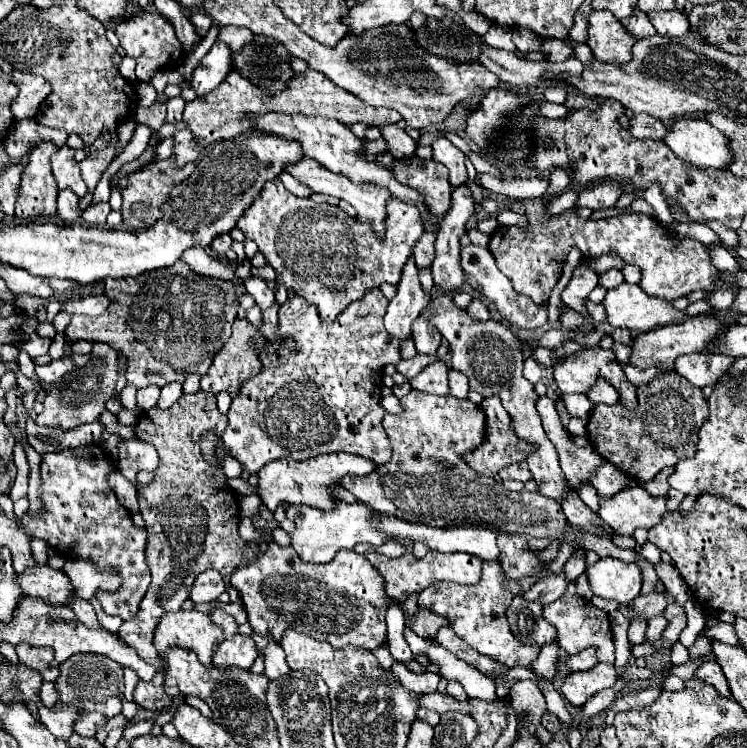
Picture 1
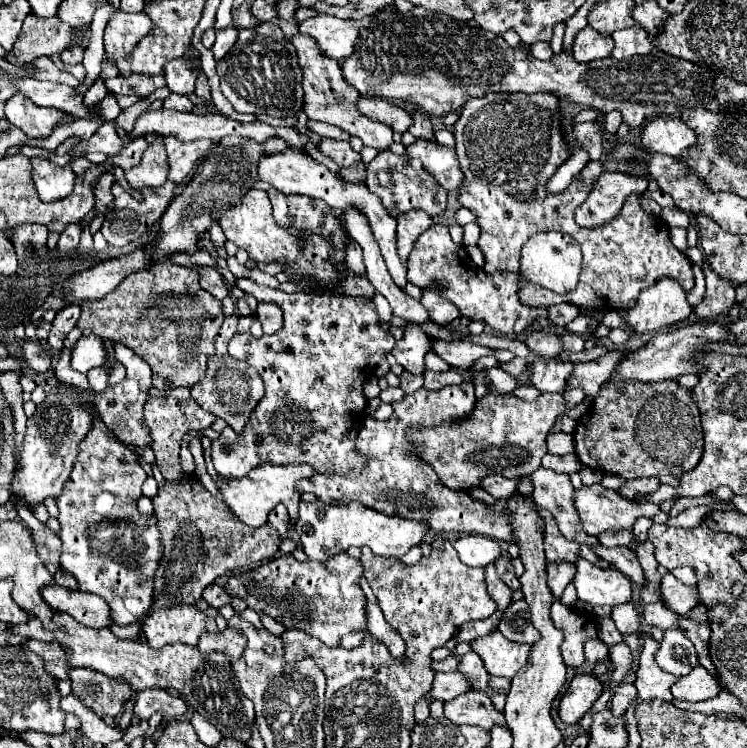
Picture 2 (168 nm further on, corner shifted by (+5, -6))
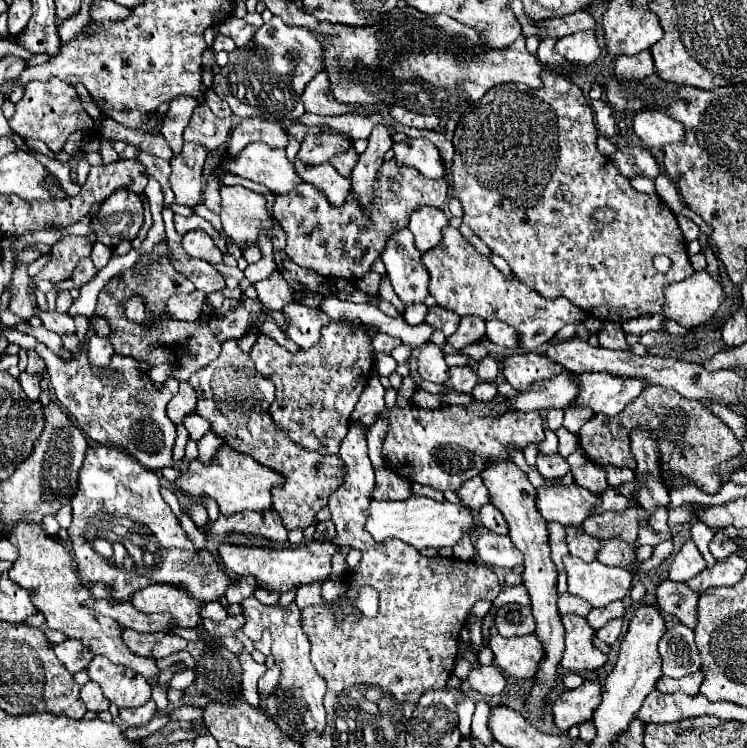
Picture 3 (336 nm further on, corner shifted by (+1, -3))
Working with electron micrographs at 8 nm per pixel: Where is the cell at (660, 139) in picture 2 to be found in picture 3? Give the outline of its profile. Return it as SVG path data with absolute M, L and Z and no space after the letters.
M658 110L638 112L632 120L632 128L646 146L666 146L672 142L680 142L684 136L684 126L676 122L670 114Z

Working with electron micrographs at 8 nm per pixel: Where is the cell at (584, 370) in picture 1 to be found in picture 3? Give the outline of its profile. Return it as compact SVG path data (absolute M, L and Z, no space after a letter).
M514 354L514 356L506 356L502 360L502 374L504 378L520 392L528 390L532 382L536 380L546 380L546 378L554 378L558 374L562 374L564 368L556 362L552 362L548 356L544 354Z

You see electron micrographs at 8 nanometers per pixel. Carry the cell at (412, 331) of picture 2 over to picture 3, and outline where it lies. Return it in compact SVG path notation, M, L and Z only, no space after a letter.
M424 344L418 356L418 372L424 380L444 384L450 376L450 368L442 358L442 352L436 344Z

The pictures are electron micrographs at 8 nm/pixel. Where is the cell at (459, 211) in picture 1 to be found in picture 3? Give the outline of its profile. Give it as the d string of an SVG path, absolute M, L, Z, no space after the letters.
M434 306L434 308L428 310L424 322L430 324L432 328L436 328L436 330L442 330L442 334L448 338L458 330L460 316L450 312L450 310L446 310L446 308L442 308L442 306Z

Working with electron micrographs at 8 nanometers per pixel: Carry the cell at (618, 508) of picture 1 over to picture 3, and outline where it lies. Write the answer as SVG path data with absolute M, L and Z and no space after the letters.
M568 484L568 486L544 486L536 490L538 512L544 520L556 520L566 526L582 524L594 506L598 506L600 496L590 490Z

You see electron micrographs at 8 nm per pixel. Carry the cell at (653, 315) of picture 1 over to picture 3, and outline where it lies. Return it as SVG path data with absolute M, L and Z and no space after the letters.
M708 270L694 272L694 276L666 286L664 294L664 316L688 330L708 324L726 298L722 278L714 280Z

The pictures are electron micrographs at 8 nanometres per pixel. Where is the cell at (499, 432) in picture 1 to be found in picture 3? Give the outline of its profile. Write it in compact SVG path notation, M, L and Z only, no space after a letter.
M490 402L470 406L442 406L436 410L424 408L390 408L376 418L388 420L390 430L382 442L382 460L402 478L418 484L428 484L440 492L456 492L466 480L478 476L490 460L506 460L508 446L524 450L530 442L536 446L544 440L540 412L504 412L496 418L482 416Z

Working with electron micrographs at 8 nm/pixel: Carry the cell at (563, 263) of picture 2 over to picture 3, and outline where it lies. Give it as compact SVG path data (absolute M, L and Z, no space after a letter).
M446 226L442 234L442 244L422 254L422 262L430 272L430 294L442 308L452 310L460 316L478 316L482 320L496 318L510 324L518 330L520 346L526 352L532 352L550 342L562 326L584 320L582 310L566 298L546 300L538 292L526 288L526 284L522 284L520 280L508 282L486 256L476 252L476 248L460 234L460 230Z

